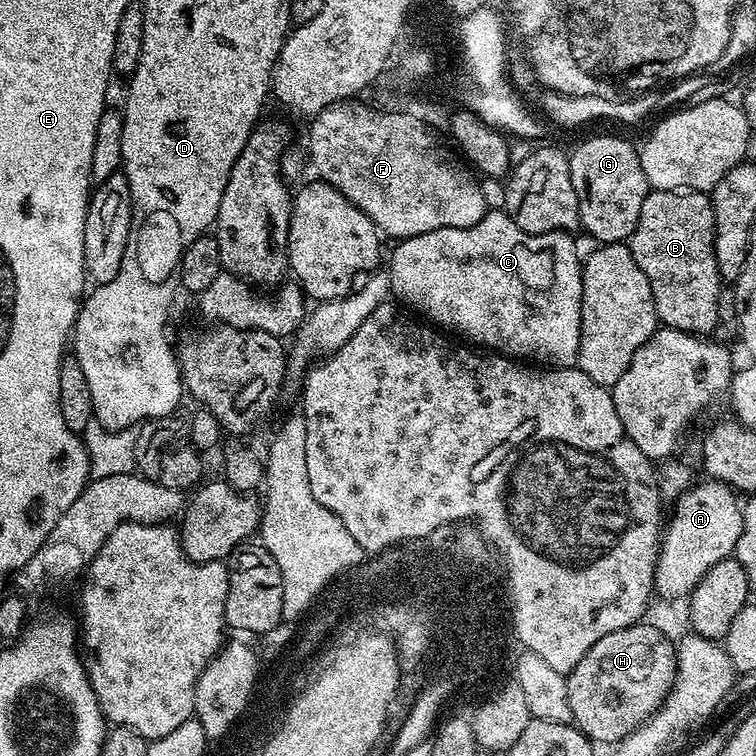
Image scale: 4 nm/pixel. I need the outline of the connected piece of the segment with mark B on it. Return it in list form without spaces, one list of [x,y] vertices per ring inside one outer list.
[[[681,190],[678,192],[649,191],[646,202],[642,202],[642,214],[638,214],[638,226],[632,231],[630,247],[634,262],[638,262],[642,274],[650,282],[654,294],[657,321],[663,327],[677,328],[701,338],[717,331],[718,306],[722,302],[720,287],[722,281],[718,274],[718,262],[714,258],[714,238],[716,219],[712,201],[705,193]]]

